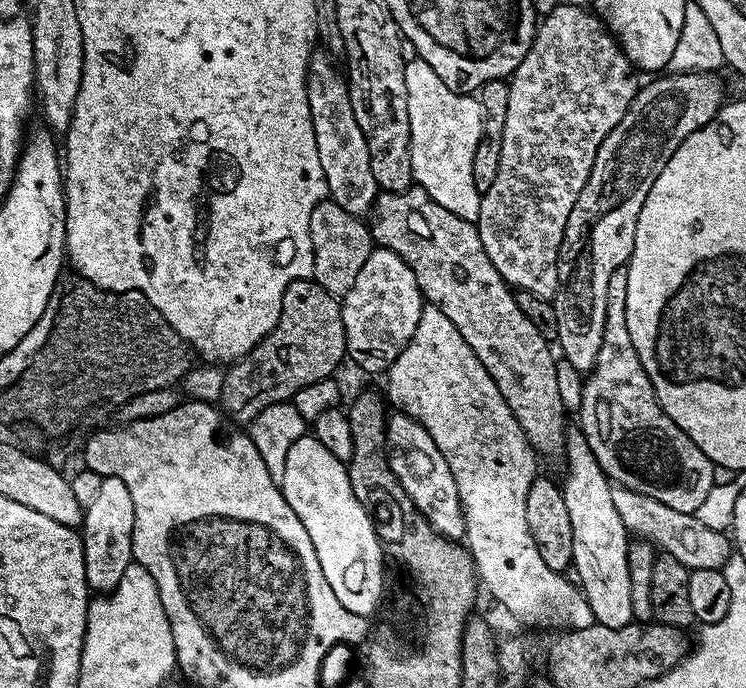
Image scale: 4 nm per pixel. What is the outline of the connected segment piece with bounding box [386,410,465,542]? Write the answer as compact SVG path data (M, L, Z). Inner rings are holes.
M399 410L388 417L387 453L388 465L394 474L397 484L414 502L416 511L424 515L428 525L447 540L457 542L465 539L464 511L458 498L458 486L454 482L454 474L450 474L450 466L446 466L446 458L442 458L442 450L434 446L434 438L412 416Z

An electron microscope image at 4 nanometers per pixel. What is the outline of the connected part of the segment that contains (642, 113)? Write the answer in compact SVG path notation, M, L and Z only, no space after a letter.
M678 72L664 74L656 79L660 78L645 88L643 85L637 91L622 122L618 122L618 126L606 134L602 146L596 152L590 178L586 178L586 186L582 186L582 194L578 194L578 202L574 202L566 222L560 256L556 260L560 283L554 297L558 314L556 340L558 348L560 344L564 351L565 362L581 374L591 372L596 364L598 350L602 346L602 330L606 326L606 286L610 282L610 274L625 267L632 257L638 214L642 214L642 206L646 202L646 194L650 194L650 186L654 186L654 178L662 174L662 166L670 162L674 150L678 150L678 146L682 146L682 142L690 138L694 130L706 126L706 122L716 116L726 100L719 75L710 72Z

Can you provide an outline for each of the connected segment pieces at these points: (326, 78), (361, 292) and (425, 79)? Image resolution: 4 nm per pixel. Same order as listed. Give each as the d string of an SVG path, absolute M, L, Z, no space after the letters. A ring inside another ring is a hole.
M313 55L308 62L308 101L314 122L314 142L318 142L318 162L322 162L322 174L326 178L331 203L352 218L364 218L373 211L378 195L374 174L370 170L370 150L354 118L348 82L327 60L327 55Z
M373 247L366 266L358 270L358 278L340 306L347 359L352 359L364 372L383 373L401 348L408 345L418 326L421 307L422 297L414 270L389 248Z
M412 58L404 65L410 114L412 178L438 206L463 220L480 217L482 193L474 186L474 150L482 134L484 112L475 95L455 92L430 70L425 60Z

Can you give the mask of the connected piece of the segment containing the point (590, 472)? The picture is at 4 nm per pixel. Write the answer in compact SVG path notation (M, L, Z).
M573 430L567 433L564 456L568 460L568 477L562 480L562 487L573 527L571 567L576 570L575 579L590 602L593 621L602 626L621 628L633 623L628 565L630 533L622 518L618 518L618 510L614 510L609 478L594 458L583 432Z

